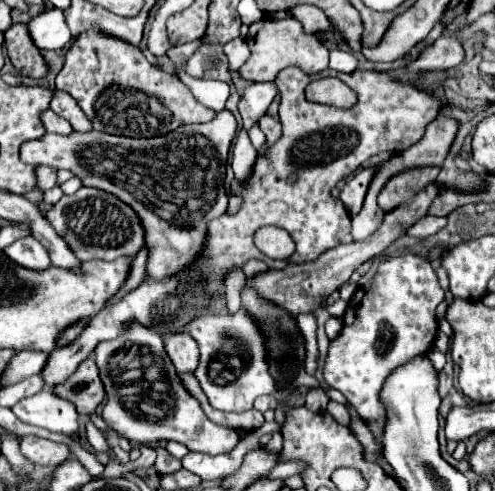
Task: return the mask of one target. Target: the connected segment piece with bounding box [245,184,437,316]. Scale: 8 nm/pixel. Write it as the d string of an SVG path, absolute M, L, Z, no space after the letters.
M429 184L425 190L421 190L413 200L409 200L405 206L399 206L397 210L391 210L385 214L385 220L381 224L381 228L369 236L367 240L361 242L353 242L353 244L341 244L335 246L331 250L327 250L325 254L321 254L317 260L313 262L305 262L305 264L291 264L283 270L265 270L259 272L251 278L245 280L247 288L253 288L261 294L261 298L265 298L267 302L275 302L275 306L281 306L283 310L289 310L289 314L303 314L309 310L317 310L321 306L321 300L327 298L333 290L339 290L343 286L343 282L347 282L351 278L351 274L367 260L371 260L373 256L381 254L391 242L395 242L403 232L403 228L413 226L419 218L423 218L433 202L433 198L437 196L437 186Z

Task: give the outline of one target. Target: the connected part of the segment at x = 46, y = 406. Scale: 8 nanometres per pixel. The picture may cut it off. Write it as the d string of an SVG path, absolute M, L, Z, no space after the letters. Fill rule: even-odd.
M49 390L23 398L13 406L13 412L25 424L41 426L65 436L73 436L79 430L79 414L73 402L65 402L65 398L57 398L57 394Z

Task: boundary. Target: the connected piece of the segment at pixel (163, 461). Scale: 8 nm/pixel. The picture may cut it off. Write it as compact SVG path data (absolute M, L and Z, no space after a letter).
M157 446L155 448L157 452L157 460L155 460L155 468L161 472L161 474L167 474L167 472L177 472L181 468L181 460L173 458L165 448Z

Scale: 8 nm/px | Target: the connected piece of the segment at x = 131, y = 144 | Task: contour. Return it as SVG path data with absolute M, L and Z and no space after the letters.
M225 108L217 112L211 122L185 124L169 134L153 138L125 138L97 130L71 132L69 136L43 134L41 138L25 142L21 146L21 160L31 166L45 164L51 168L71 170L83 182L83 186L93 186L111 192L129 206L133 206L145 228L145 246L149 248L147 274L153 280L165 280L169 276L179 274L181 270L189 270L189 266L205 250L207 224L227 210L229 196L225 188L225 168L227 168L227 150L231 148L235 132L237 132L237 120Z

